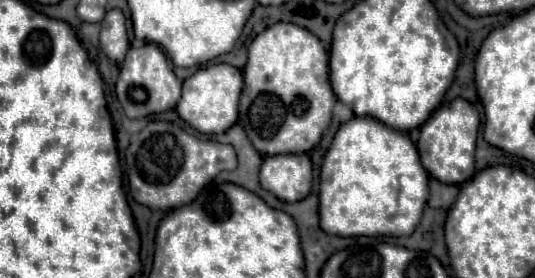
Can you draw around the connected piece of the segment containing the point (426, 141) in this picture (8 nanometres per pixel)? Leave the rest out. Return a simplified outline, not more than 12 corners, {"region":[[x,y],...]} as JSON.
{"region":[[462,97],[422,125],[418,153],[442,183],[474,175],[478,111]]}

